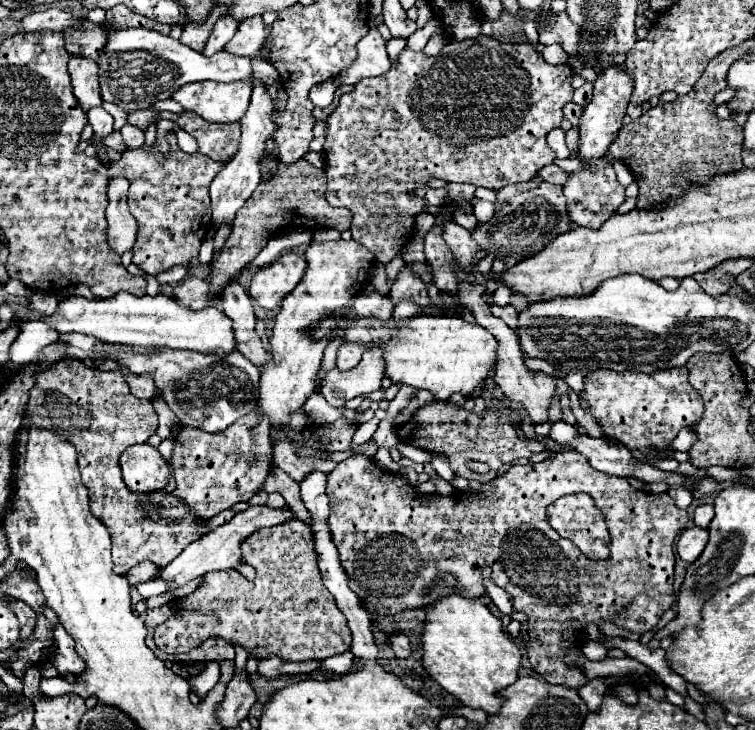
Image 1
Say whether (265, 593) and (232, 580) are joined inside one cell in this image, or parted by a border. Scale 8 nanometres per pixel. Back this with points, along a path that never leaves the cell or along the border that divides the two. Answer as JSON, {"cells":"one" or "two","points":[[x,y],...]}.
{"cells":"one","points":[[244,590]]}

